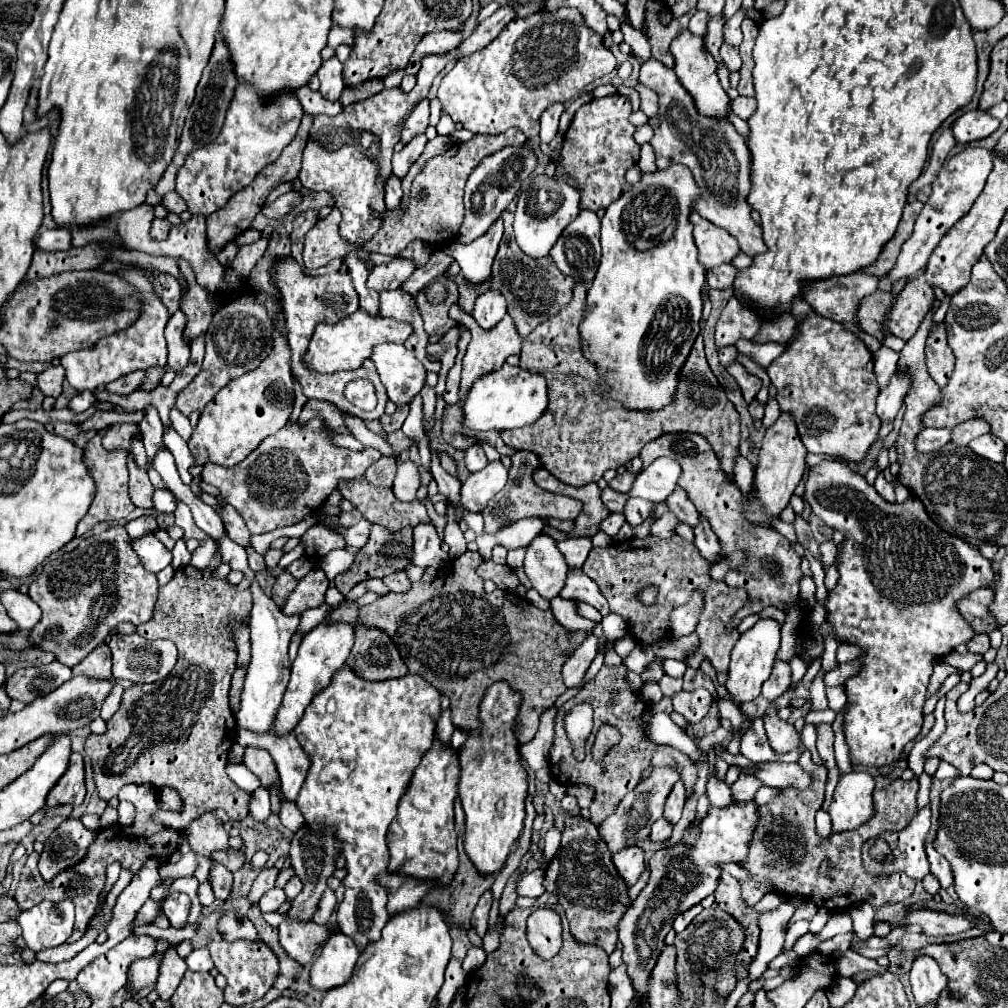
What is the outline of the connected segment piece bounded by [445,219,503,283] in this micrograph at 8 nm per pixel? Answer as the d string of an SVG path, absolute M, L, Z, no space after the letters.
M497 219L481 239L475 239L469 245L453 243L445 247L447 255L453 255L453 259L461 267L461 275L471 283L483 283L491 277L493 259L497 255L497 247L503 235L503 221Z

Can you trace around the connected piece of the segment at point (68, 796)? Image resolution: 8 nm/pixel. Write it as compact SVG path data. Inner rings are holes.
M71 753L69 767L65 775L53 785L53 789L47 795L47 807L59 805L59 803L71 803L81 805L85 797L85 781L83 781L83 757L79 753Z

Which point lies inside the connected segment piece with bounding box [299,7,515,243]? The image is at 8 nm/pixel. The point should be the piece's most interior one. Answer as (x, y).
(349, 155)

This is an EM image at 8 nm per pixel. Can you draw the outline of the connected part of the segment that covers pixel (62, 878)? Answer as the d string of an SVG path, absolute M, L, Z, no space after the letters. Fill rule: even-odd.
M143 783L143 785L127 785L123 787L118 793L119 800L125 800L133 803L136 808L136 818L132 825L111 825L111 827L103 827L97 831L97 837L95 841L89 845L89 851L85 853L85 859L81 859L81 863L61 871L59 875L53 877L51 883L47 883L45 879L41 879L41 873L37 869L37 853L33 851L23 867L23 873L21 873L20 881L17 885L17 893L15 893L15 901L19 905L19 909L23 907L33 907L41 901L63 901L63 899L69 899L75 903L75 913L77 913L77 919L75 919L74 929L67 939L67 943L75 943L79 941L85 931L87 931L87 925L91 921L91 917L95 915L97 907L99 907L99 895L105 887L105 881L107 881L107 867L115 861L121 863L121 869L127 869L131 871L133 875L139 873L139 869L149 861L149 859L155 859L157 863L167 863L171 853L175 849L179 849L181 841L183 841L183 835L181 831L177 829L169 829L165 825L159 825L153 821L155 813L161 809L159 807L159 789L153 787L151 783Z

